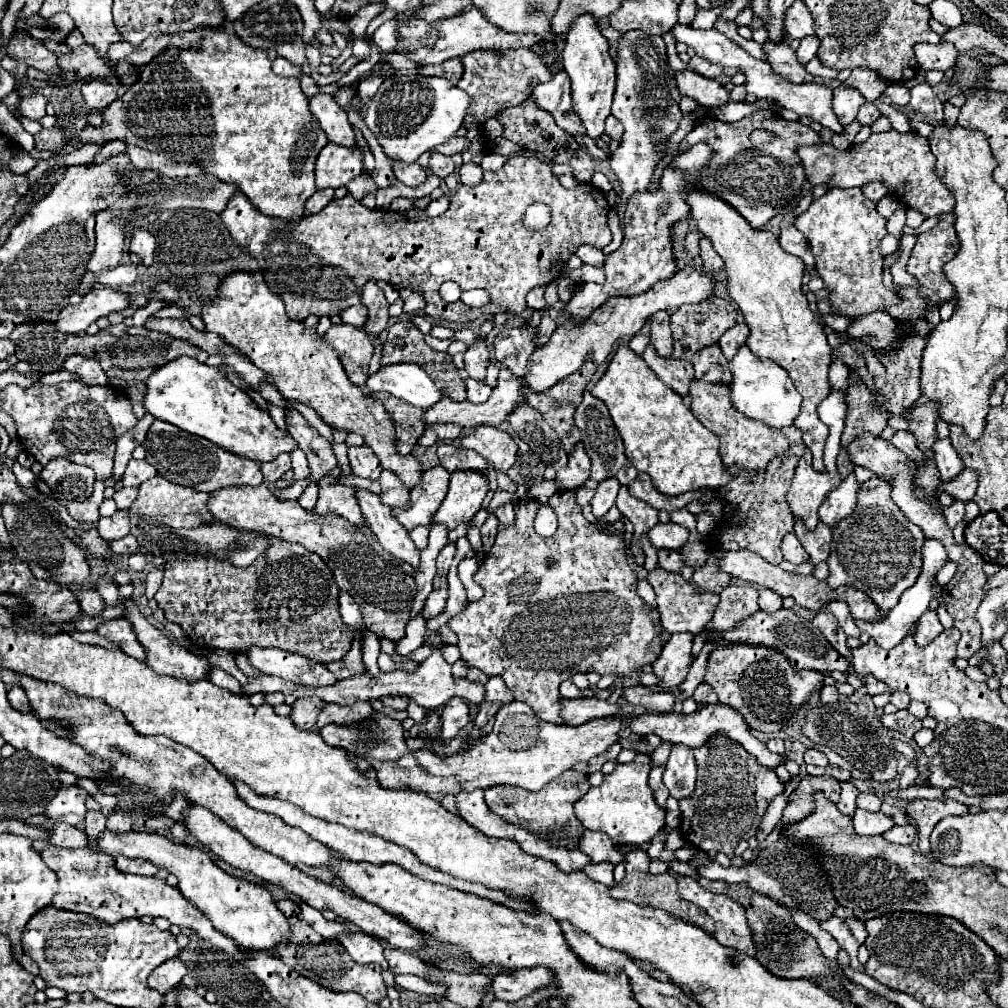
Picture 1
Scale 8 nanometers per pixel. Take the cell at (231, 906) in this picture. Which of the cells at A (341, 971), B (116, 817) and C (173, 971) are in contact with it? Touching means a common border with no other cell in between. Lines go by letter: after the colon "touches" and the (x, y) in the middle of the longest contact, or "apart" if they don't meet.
A: touches (285, 917)
B: touches (117, 832)
C: apart

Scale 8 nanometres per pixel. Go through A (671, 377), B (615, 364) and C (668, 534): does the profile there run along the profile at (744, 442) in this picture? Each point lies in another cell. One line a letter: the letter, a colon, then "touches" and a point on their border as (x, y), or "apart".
A: touches (688, 385)
B: touches (713, 433)
C: apart

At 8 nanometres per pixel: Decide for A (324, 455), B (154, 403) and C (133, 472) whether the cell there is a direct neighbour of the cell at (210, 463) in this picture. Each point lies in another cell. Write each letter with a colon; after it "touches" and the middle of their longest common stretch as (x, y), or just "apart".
A: apart
B: touches (207, 439)
C: touches (151, 465)

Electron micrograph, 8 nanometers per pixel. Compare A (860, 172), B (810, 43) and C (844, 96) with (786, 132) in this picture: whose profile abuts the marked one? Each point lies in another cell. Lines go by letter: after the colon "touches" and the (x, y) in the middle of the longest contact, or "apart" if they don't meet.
A: touches (798, 157)
B: apart
C: apart

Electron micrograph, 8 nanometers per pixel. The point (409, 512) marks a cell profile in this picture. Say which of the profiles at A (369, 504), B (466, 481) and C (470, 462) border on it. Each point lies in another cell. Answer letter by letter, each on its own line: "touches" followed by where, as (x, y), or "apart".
A: touches (398, 521)
B: touches (443, 499)
C: touches (445, 468)

